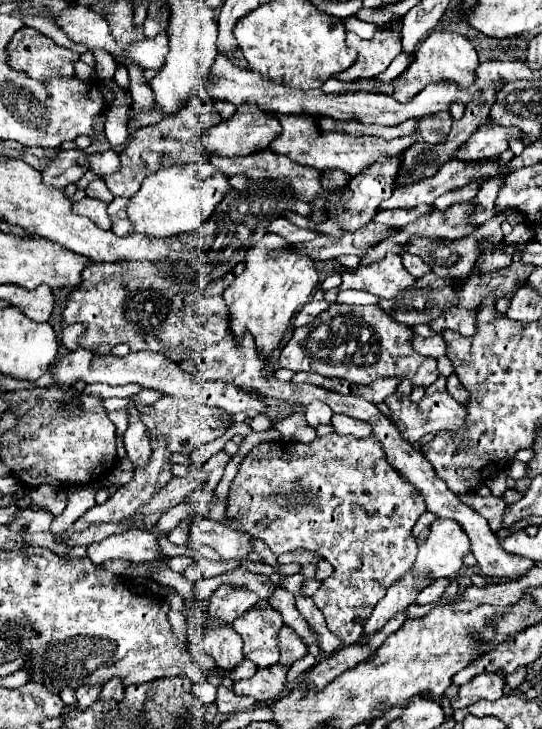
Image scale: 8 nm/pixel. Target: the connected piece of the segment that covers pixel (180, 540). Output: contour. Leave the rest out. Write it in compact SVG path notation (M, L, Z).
M185 518L177 524L177 528L173 528L167 534L167 538L177 546L187 546L189 544L189 530L191 530L191 518Z

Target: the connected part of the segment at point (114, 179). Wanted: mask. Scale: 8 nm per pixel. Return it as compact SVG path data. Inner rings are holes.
M195 96L193 100L189 100L189 106L185 110L181 110L177 116L165 116L155 126L139 128L137 132L133 132L133 144L123 148L123 152L119 154L119 160L121 160L119 172L103 178L107 188L115 196L131 198L137 194L143 178L161 170L161 168L209 160L209 154L203 152L203 148L199 144L199 134L203 132L203 128L215 126L217 122L219 122L219 112L215 108L215 100L208 96L203 99Z

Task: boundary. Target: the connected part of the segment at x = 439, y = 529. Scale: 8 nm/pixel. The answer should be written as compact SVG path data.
M435 520L431 524L429 536L425 540L425 544L419 546L419 554L417 560L413 564L413 570L409 574L405 574L397 584L393 584L393 588L389 588L389 592L385 594L385 600L381 600L381 604L377 604L377 608L373 610L371 618L365 620L365 640L363 644L375 634L379 632L379 628L383 628L395 614L405 612L409 604L415 602L419 590L423 590L425 586L433 584L437 578L457 578L461 574L461 570L465 568L463 558L469 554L469 538L465 536L465 530L461 530L461 526L455 520Z

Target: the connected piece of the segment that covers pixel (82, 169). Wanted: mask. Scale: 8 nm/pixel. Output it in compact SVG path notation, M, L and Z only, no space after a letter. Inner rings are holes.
M59 150L57 158L49 162L43 172L43 182L55 188L65 188L71 182L77 182L89 168L89 154L85 150Z

